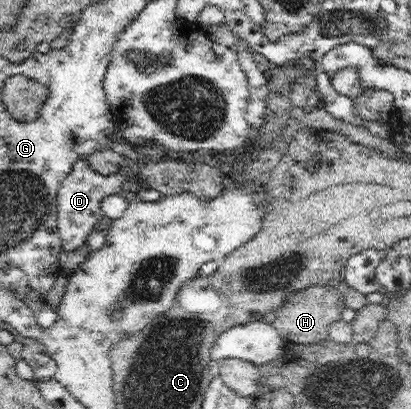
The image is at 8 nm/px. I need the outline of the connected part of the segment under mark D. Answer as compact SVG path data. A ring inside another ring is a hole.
M154 143L143 147L133 146L133 148L142 154L142 159L139 161L134 161L134 159L130 160L129 169L125 171L118 171L109 175L100 174L92 170L88 161L84 158L77 160L73 164L70 174L62 181L61 187L57 192L57 229L61 238L62 251L72 252L72 250L78 250L80 246L84 246L88 236L94 231L94 226L105 217L102 209L100 209L102 200L106 196L110 196L110 194L119 194L122 184L124 184L130 174L136 175L138 168L142 164L166 160L169 155L168 150L162 148L162 145L156 145Z

